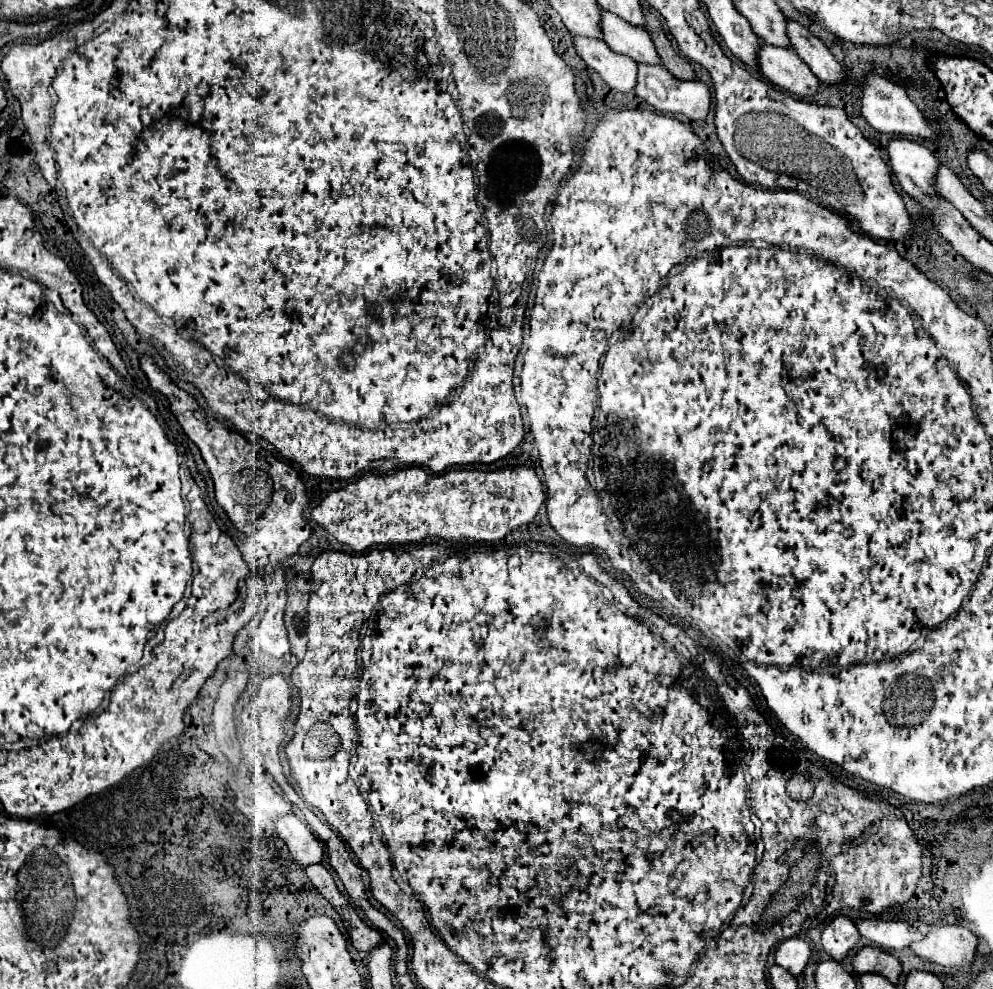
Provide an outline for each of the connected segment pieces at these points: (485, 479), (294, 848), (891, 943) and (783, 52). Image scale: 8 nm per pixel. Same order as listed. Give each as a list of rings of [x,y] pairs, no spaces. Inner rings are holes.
[[[412,466],[412,468],[406,468],[406,470],[394,472],[394,474],[390,474],[390,476],[366,474],[366,476],[362,476],[360,480],[348,484],[346,488],[338,490],[338,492],[330,492],[330,494],[312,510],[312,520],[314,520],[318,526],[322,526],[326,532],[330,532],[332,536],[336,536],[342,544],[348,544],[348,546],[350,546],[352,550],[356,550],[356,552],[364,552],[366,548],[370,548],[370,546],[374,546],[374,544],[410,544],[410,542],[426,542],[428,538],[446,540],[446,542],[464,542],[464,540],[471,540],[475,542],[493,543],[494,540],[504,538],[508,532],[516,530],[518,526],[532,522],[534,516],[538,514],[542,502],[544,502],[544,488],[542,488],[542,482],[538,480],[536,472],[534,472],[532,468],[528,468],[528,466],[510,466],[510,468],[504,468],[504,470],[496,470],[496,472],[482,472],[482,470],[450,470],[450,472],[444,472],[444,474],[440,474],[440,476],[430,474],[430,472],[424,472],[424,468]]]
[[[294,814],[284,816],[276,822],[276,834],[284,840],[292,858],[298,864],[310,866],[322,862],[324,856],[322,842]]]
[[[864,918],[856,920],[856,926],[864,938],[884,950],[902,950],[908,948],[912,942],[922,940],[922,934],[908,922],[886,922]]]
[[[764,44],[764,48],[760,48],[760,72],[772,84],[792,94],[798,94],[802,98],[814,96],[820,86],[820,80],[790,48],[786,50],[786,48]]]

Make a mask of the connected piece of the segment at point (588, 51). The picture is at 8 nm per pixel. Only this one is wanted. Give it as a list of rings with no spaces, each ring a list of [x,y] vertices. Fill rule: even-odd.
[[[572,36],[572,38],[580,58],[590,68],[594,68],[610,88],[618,92],[634,90],[638,64],[632,58],[612,52],[604,40],[592,40],[584,36]]]

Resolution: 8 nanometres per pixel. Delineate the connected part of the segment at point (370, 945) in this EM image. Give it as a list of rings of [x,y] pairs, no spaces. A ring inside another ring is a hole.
[[[360,918],[350,924],[348,922],[348,934],[350,934],[350,940],[352,940],[352,946],[358,950],[358,952],[372,952],[376,946],[384,944],[384,938],[382,934],[376,930],[376,928],[370,928],[368,924],[364,924]]]

